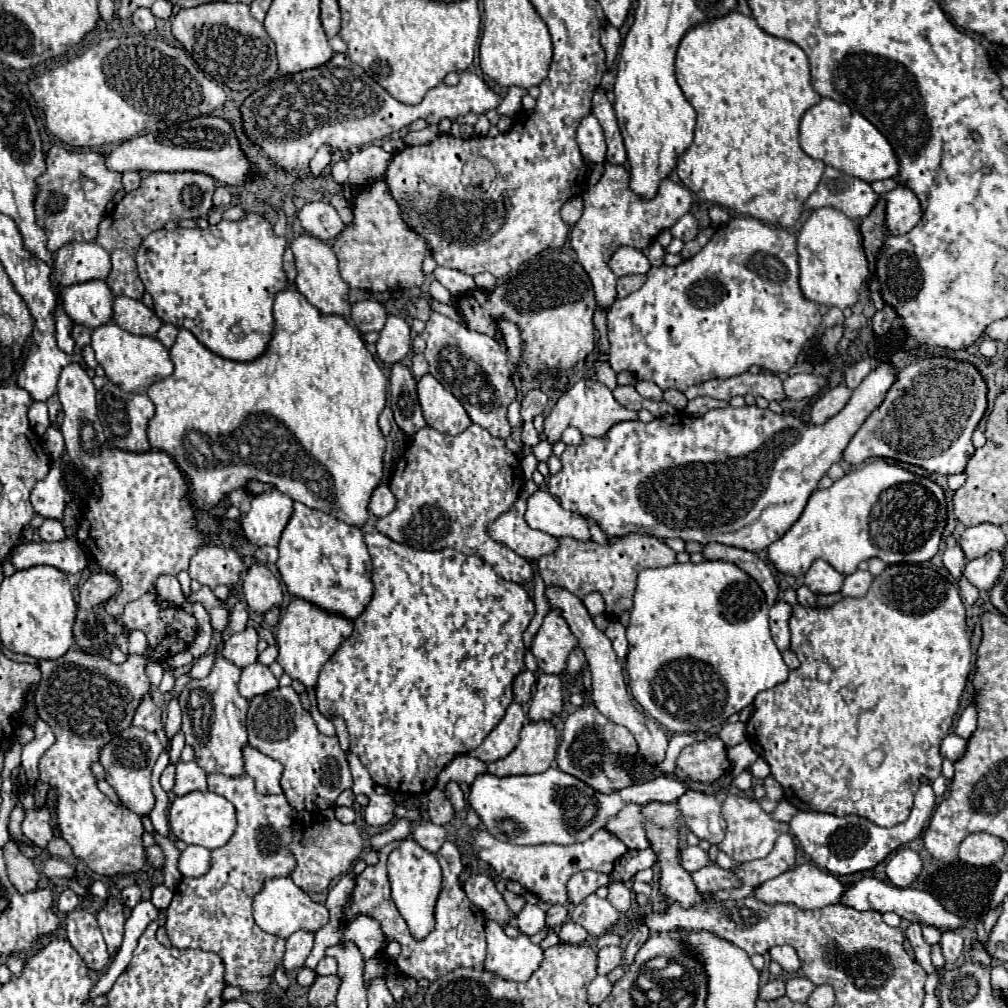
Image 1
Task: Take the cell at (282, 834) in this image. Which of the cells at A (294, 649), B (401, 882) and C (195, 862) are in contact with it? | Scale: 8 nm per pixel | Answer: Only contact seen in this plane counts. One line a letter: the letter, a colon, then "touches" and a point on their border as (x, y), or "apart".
A: apart
B: apart
C: touches (205, 872)

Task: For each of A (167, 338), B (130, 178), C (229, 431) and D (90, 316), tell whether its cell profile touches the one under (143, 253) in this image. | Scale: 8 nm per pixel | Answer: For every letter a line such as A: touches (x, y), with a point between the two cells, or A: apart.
A: touches (171, 323)
B: apart
C: touches (232, 359)
D: apart

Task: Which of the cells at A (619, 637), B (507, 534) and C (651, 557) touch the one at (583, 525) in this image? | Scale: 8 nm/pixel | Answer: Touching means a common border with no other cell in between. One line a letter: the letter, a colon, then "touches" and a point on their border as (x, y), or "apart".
A: apart
B: touches (534, 527)
C: touches (574, 539)

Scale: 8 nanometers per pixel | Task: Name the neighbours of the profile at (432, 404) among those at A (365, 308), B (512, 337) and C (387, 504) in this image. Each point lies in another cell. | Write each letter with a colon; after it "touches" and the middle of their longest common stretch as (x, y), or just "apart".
A: apart
B: apart
C: apart

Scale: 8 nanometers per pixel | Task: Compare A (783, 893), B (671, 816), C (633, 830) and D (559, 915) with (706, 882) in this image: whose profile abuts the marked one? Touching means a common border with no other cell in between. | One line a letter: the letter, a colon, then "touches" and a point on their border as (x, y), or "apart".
A: apart
B: touches (696, 887)
C: apart
D: apart

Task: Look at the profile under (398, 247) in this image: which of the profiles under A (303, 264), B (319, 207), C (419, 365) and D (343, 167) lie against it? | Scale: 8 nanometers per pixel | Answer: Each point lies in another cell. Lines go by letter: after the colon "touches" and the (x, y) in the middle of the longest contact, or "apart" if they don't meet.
A: touches (338, 266)
B: touches (337, 234)
C: apart
D: touches (371, 182)

